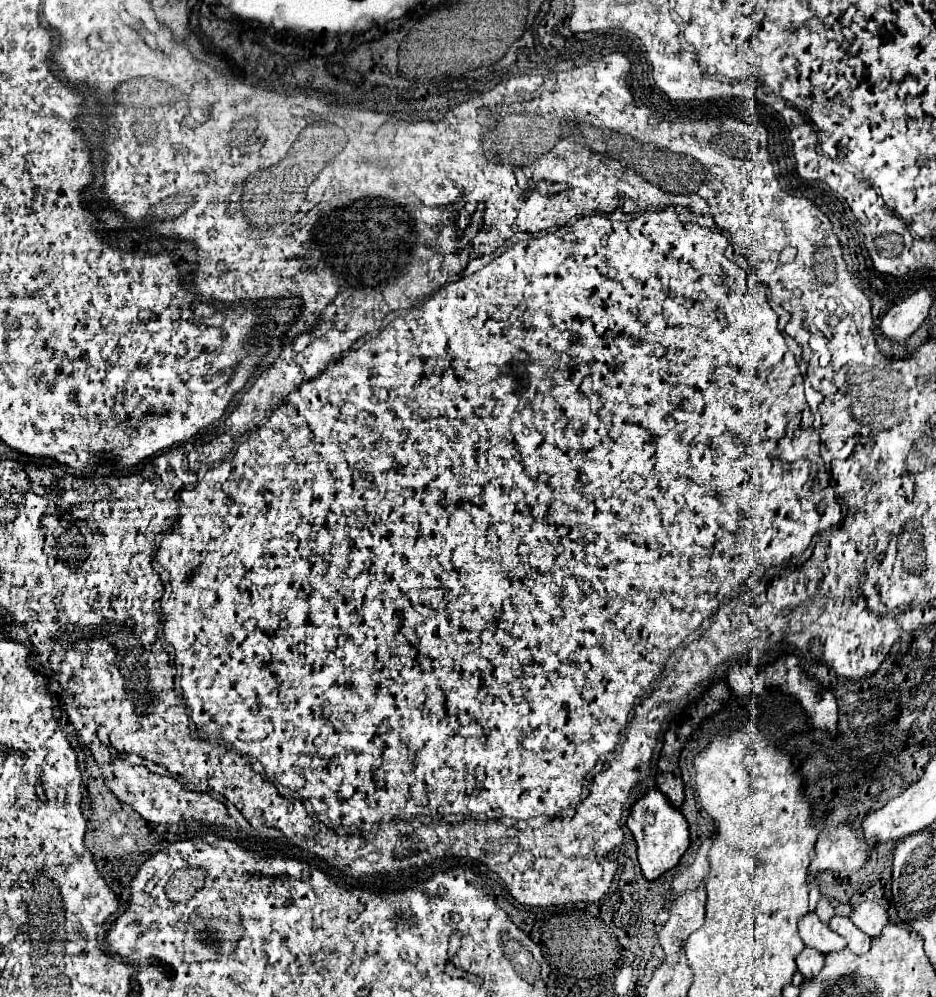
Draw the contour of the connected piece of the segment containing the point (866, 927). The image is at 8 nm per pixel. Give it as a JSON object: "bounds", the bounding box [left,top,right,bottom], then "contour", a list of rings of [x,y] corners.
{"bounds":[850,901,888,939],"contour":[[[864,901],[864,903],[860,903],[854,911],[852,911],[852,915],[850,915],[850,919],[854,921],[854,925],[856,927],[860,927],[862,931],[866,931],[870,937],[874,937],[874,939],[878,939],[880,935],[882,935],[882,929],[888,925],[888,913],[886,913],[886,909],[882,907],[882,905],[878,905],[878,903],[872,903],[872,901]]]}

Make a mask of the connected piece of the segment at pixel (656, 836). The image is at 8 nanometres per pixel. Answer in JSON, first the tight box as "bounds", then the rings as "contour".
{"bounds":[626,789,690,881],"contour":[[[658,789],[648,791],[632,807],[632,813],[630,813],[626,825],[630,827],[630,831],[636,839],[636,845],[638,845],[638,861],[640,861],[640,867],[642,867],[642,875],[650,881],[658,879],[664,871],[676,867],[680,857],[684,855],[684,851],[690,845],[688,823],[684,819],[684,815],[678,809],[674,809],[670,805],[670,801]]]}

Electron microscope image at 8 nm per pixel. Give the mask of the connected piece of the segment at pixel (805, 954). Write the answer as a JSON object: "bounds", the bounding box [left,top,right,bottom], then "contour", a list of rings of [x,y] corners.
{"bounds":[796,947,824,979],"contour":[[[806,947],[798,957],[796,957],[798,971],[804,975],[804,979],[814,979],[818,971],[824,967],[824,955],[818,955],[818,951]]]}

